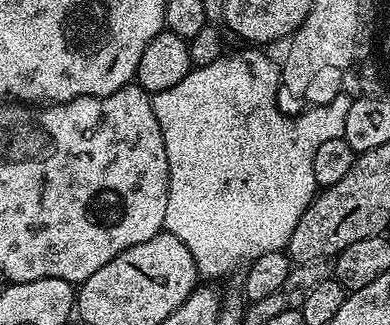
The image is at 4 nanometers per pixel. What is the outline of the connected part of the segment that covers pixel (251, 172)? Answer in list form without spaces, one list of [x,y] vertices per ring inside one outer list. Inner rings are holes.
[[[242,47],[246,49],[238,49],[235,53],[227,52],[220,59],[216,59],[216,63],[208,63],[208,67],[200,67],[199,69],[191,68],[188,75],[184,75],[184,79],[180,79],[180,83],[176,83],[176,87],[168,87],[168,91],[160,91],[153,94],[152,100],[154,102],[154,110],[156,111],[156,119],[160,123],[160,131],[164,135],[164,151],[168,155],[168,171],[170,172],[170,190],[168,191],[168,211],[164,211],[164,229],[165,232],[176,235],[180,239],[180,243],[184,243],[184,247],[188,247],[188,251],[192,251],[192,259],[196,259],[196,267],[198,268],[198,276],[202,279],[214,279],[210,277],[226,277],[238,264],[249,262],[251,259],[258,257],[261,253],[268,251],[282,251],[285,250],[286,245],[290,241],[292,231],[296,231],[296,223],[300,223],[300,215],[304,215],[304,211],[308,211],[308,207],[314,202],[316,194],[319,192],[318,184],[316,183],[316,175],[312,171],[312,162],[316,155],[316,147],[320,147],[320,143],[325,143],[327,139],[336,139],[344,135],[344,122],[348,115],[348,107],[350,106],[351,98],[334,97],[331,101],[326,101],[323,105],[314,105],[303,108],[302,112],[297,115],[287,115],[278,109],[278,87],[280,84],[280,69],[270,57],[265,57],[261,53],[261,48],[258,47]]]

